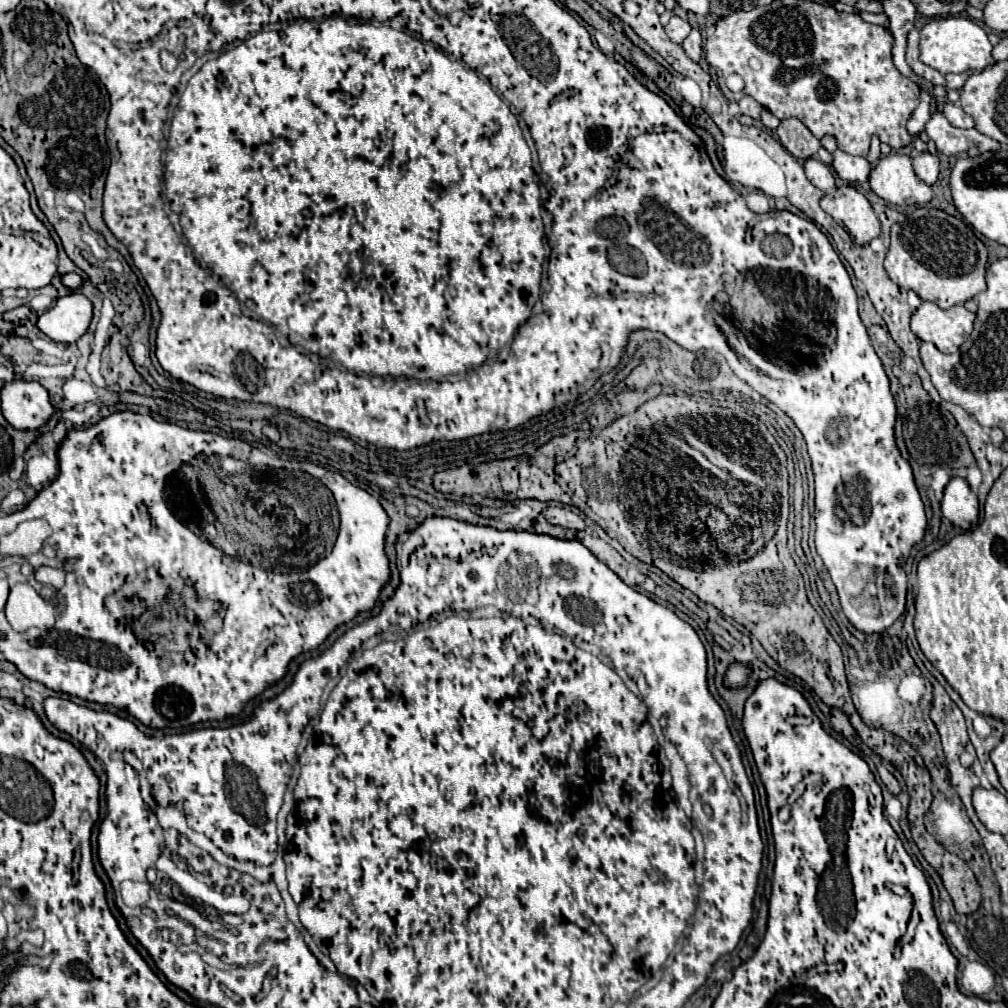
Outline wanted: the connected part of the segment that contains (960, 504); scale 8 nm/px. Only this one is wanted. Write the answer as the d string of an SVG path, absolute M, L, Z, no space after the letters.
M950 478L940 508L942 516L962 530L970 530L978 524L978 498L964 478Z

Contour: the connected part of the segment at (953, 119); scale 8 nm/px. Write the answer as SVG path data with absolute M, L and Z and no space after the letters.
M944 104L942 108L942 114L946 116L946 120L956 126L956 128L974 128L974 120L972 116L968 116L960 104Z

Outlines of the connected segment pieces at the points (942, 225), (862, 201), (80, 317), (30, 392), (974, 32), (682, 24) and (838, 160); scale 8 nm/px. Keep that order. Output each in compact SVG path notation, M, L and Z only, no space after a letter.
M922 206L892 226L884 268L892 282L946 310L964 304L986 288L986 262L986 246L968 224L942 210Z
M838 186L836 190L824 194L820 204L822 210L850 234L854 244L864 246L880 236L880 222L870 202L854 186Z
M72 292L58 296L54 306L38 318L36 326L54 342L76 342L88 330L90 320L92 302L84 294Z
M14 380L2 390L2 414L18 430L36 430L48 422L54 408L38 382Z
M950 16L950 18L934 18L920 30L920 60L938 70L940 74L948 72L966 72L966 70L984 70L990 62L992 44L988 34L970 18Z
M672 16L670 22L668 22L668 26L666 26L664 30L666 30L668 38L670 38L674 44L682 44L684 38L690 34L692 28L690 28L690 24L688 24L686 20L682 20L682 18L678 18L678 16Z
M836 150L832 156L834 156L832 168L836 170L836 174L842 180L858 182L858 184L868 180L868 174L870 174L872 167L868 164L866 158L862 158L862 156L850 156L850 154L842 152L842 150Z

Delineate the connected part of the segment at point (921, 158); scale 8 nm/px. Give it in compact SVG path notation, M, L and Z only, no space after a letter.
M922 152L912 160L912 166L920 180L924 180L930 186L936 182L938 178L938 158L936 156L932 156L930 152Z

